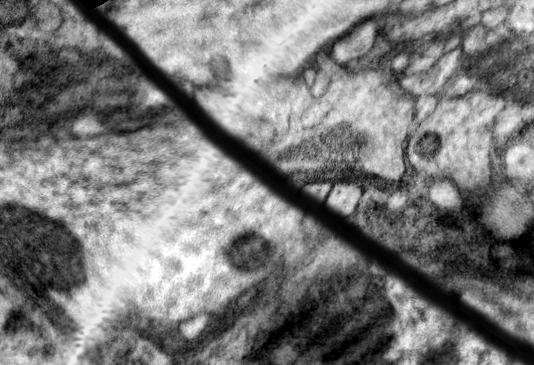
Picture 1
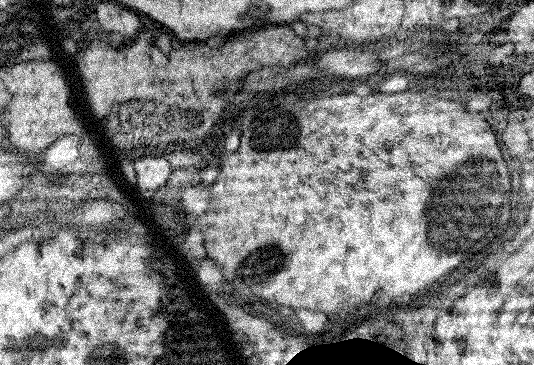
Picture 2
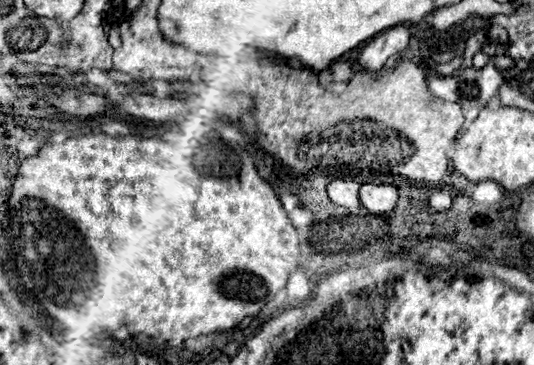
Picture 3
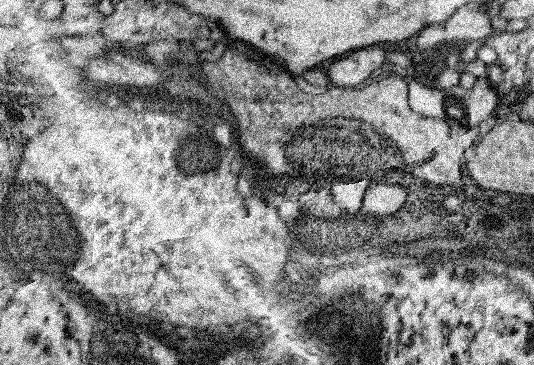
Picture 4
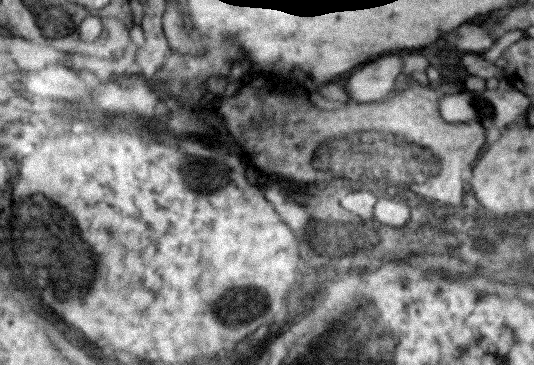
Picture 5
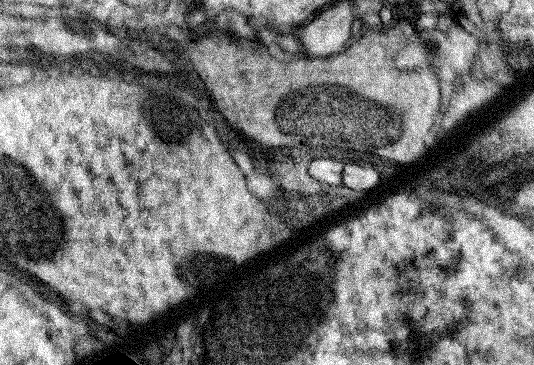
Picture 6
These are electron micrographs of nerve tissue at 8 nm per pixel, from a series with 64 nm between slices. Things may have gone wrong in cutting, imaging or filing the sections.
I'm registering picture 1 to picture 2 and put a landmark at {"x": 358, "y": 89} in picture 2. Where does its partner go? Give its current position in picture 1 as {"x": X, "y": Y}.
{"x": 139, "y": 123}

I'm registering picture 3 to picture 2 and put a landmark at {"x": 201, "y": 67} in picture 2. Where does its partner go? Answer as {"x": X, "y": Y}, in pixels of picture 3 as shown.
{"x": 301, "y": 95}

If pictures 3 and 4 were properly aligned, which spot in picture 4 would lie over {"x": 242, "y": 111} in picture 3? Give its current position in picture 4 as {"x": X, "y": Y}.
{"x": 231, "y": 108}

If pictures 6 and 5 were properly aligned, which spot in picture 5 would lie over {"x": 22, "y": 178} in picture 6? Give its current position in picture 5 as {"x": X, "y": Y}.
{"x": 54, "y": 213}

